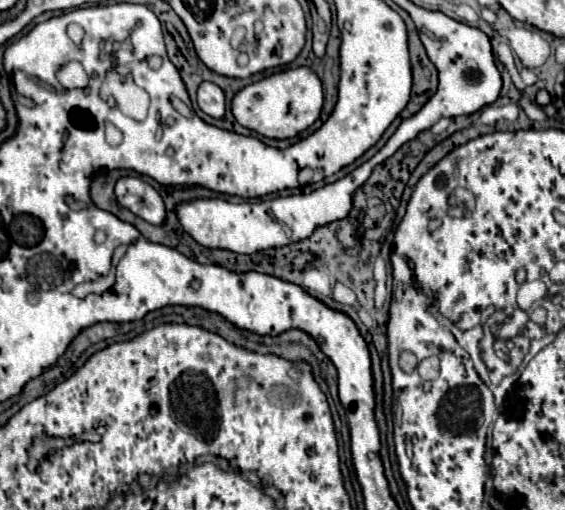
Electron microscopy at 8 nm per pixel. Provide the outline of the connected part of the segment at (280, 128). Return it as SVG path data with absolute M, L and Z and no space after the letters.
M293 68L271 74L259 82L241 88L231 100L231 112L241 126L261 132L267 138L293 138L309 128L321 112L323 90L321 80L311 68Z

